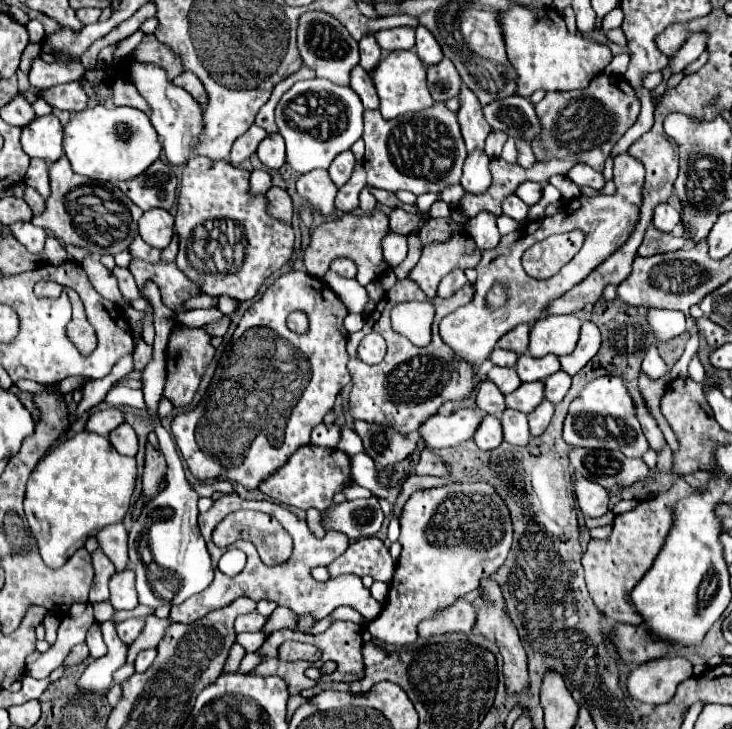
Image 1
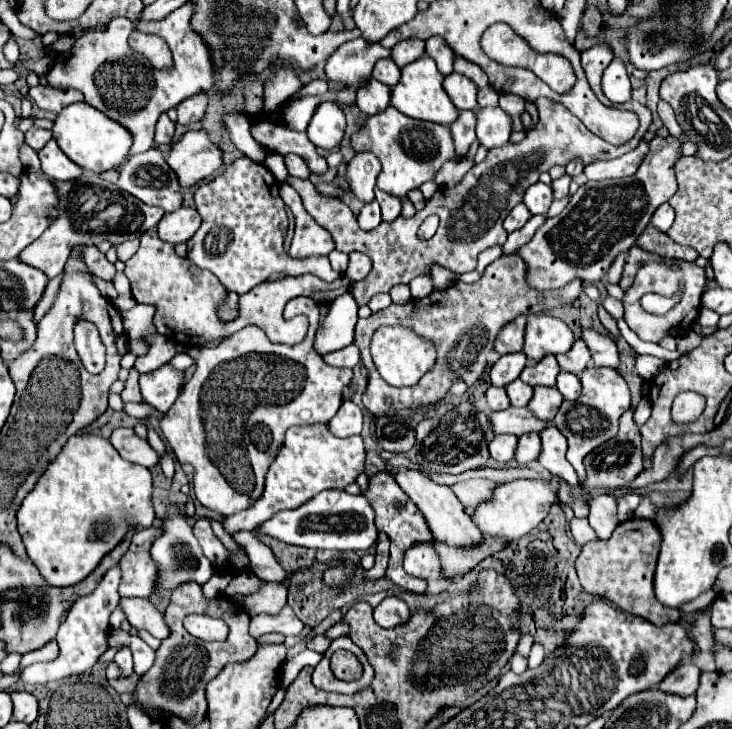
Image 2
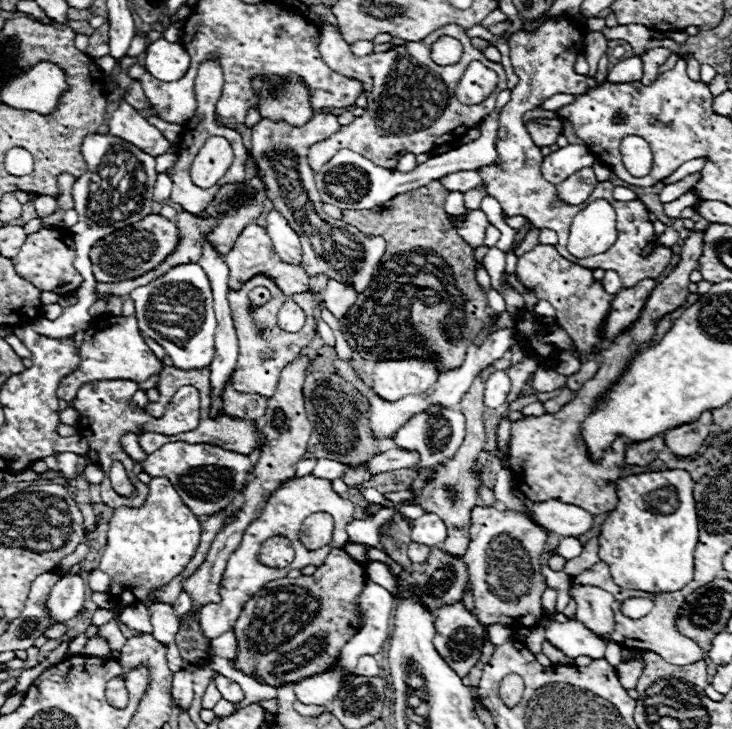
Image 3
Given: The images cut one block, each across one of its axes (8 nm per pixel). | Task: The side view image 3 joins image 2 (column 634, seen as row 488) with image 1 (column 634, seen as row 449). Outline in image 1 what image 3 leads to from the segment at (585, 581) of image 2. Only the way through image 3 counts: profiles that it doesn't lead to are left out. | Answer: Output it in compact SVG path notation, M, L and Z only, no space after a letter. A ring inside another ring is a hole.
M666 446L658 454L658 470L674 476L672 488L656 498L648 498L640 502L630 512L616 516L610 538L608 540L590 540L588 550L582 556L582 566L586 572L586 586L588 586L590 598L594 600L598 610L602 610L606 618L614 622L628 622L632 626L642 624L642 616L636 612L628 594L642 580L642 576L652 568L658 552L662 550L662 544L666 542L666 536L672 530L672 518L674 518L672 504L676 504L682 498L688 498L694 492L694 488L688 486L682 474L672 472L672 466L674 466L674 452Z

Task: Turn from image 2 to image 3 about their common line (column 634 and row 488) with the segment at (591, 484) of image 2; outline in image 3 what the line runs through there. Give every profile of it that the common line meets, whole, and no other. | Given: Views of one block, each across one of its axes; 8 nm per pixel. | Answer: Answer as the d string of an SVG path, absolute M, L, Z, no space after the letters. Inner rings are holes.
M511 350L506 352L498 362L494 362L492 366L488 366L486 370L482 370L476 376L476 382L472 382L468 394L464 394L462 402L458 404L460 412L466 418L466 436L464 436L464 442L462 442L460 450L454 454L454 458L450 458L442 466L438 466L432 482L428 482L418 495L415 495L411 489L384 494L385 498L390 502L409 501L412 505L422 506L424 510L430 510L430 512L438 514L444 520L446 528L448 528L448 538L446 538L442 550L448 552L448 554L452 554L452 556L458 556L458 558L462 558L466 554L468 544L470 544L470 534L468 534L468 528L470 528L470 510L476 506L476 492L478 492L478 486L480 486L480 480L474 478L474 474L472 474L472 464L478 458L478 454L484 450L484 444L486 444L486 432L484 432L484 408L486 408L484 406L484 384L486 384L488 376L492 374L492 370L506 370L510 366L510 360Z

